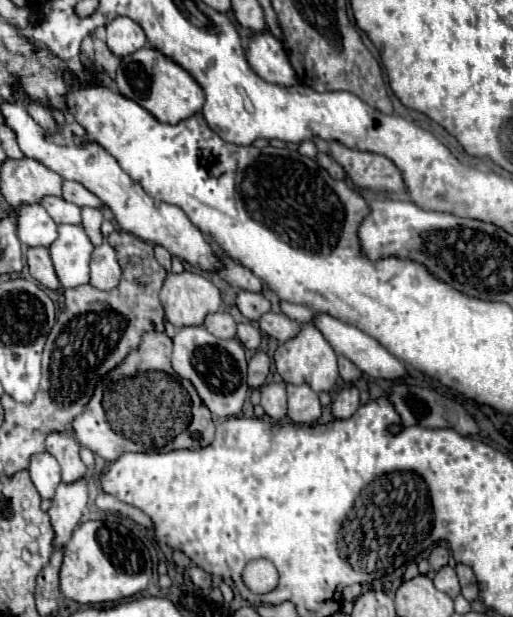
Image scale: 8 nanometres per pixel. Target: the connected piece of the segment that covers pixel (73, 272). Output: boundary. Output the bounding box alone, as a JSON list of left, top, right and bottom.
[49,225,93,289]

